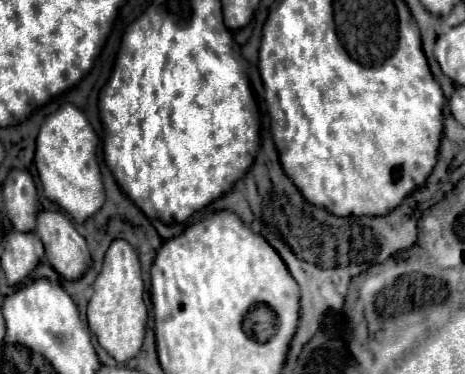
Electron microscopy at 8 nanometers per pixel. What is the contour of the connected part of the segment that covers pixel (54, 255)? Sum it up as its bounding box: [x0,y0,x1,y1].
[35,212,91,280]

